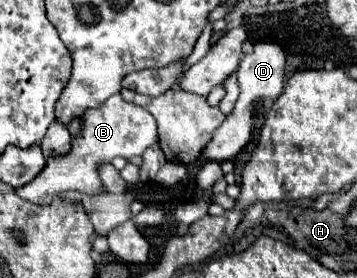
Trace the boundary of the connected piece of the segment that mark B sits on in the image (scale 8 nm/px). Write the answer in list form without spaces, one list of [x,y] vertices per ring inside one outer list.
[[[112,95],[96,109],[86,109],[82,115],[80,135],[72,137],[70,151],[64,155],[50,155],[46,161],[46,167],[40,171],[40,175],[30,181],[30,185],[24,185],[22,189],[16,189],[20,197],[26,201],[48,205],[52,201],[52,195],[62,191],[80,191],[84,195],[102,195],[106,193],[98,169],[102,163],[110,163],[114,157],[130,159],[136,155],[142,155],[150,145],[158,141],[156,135],[156,123],[146,113],[146,109],[128,103],[122,99],[122,95]]]

